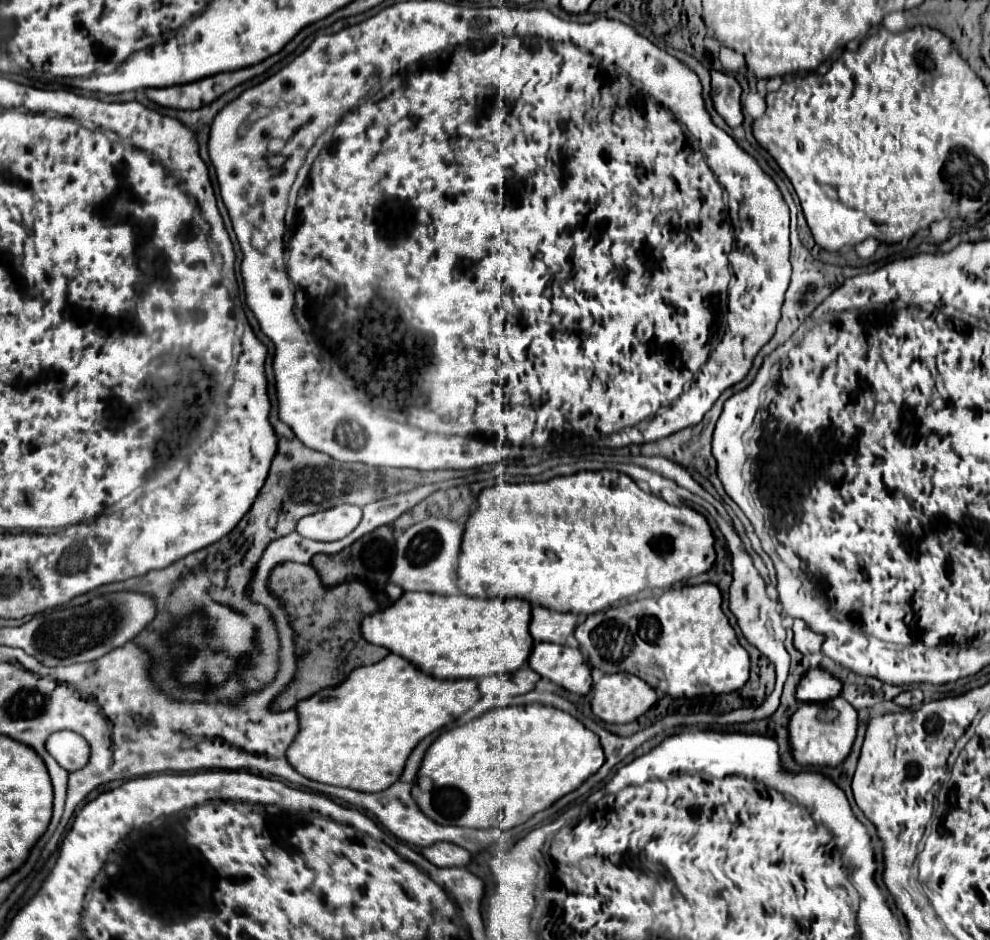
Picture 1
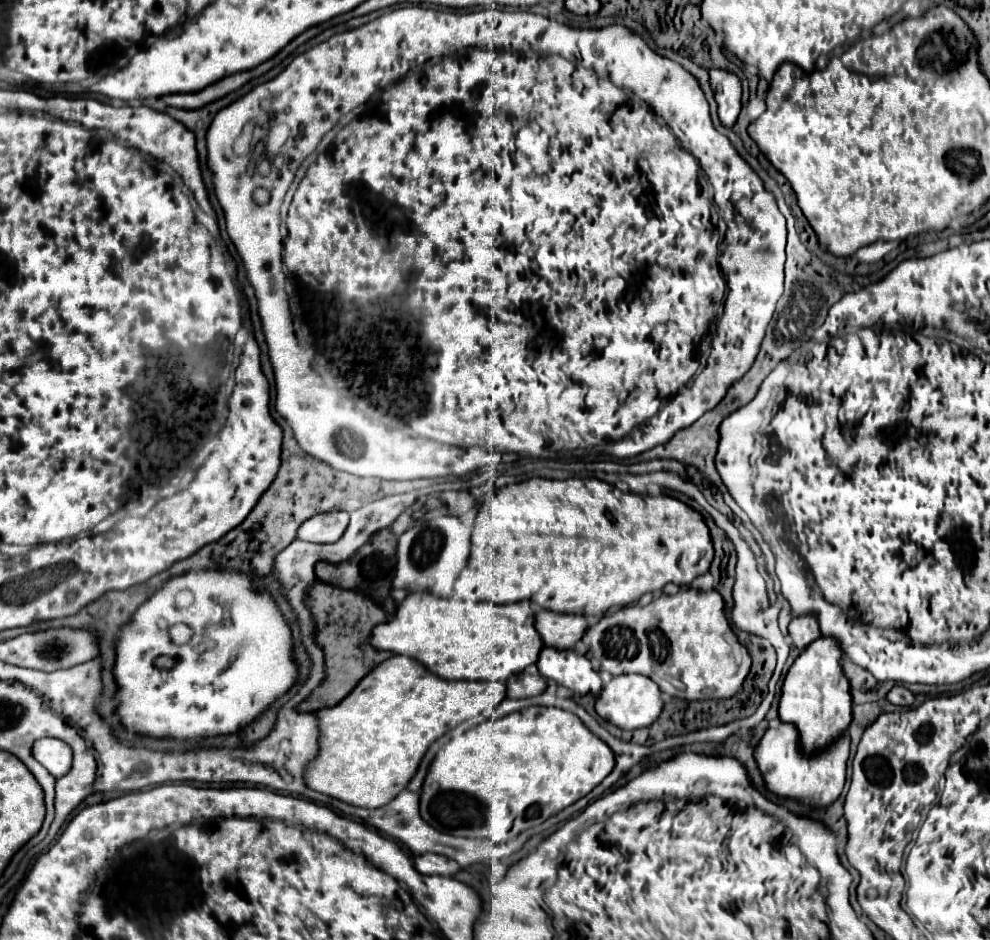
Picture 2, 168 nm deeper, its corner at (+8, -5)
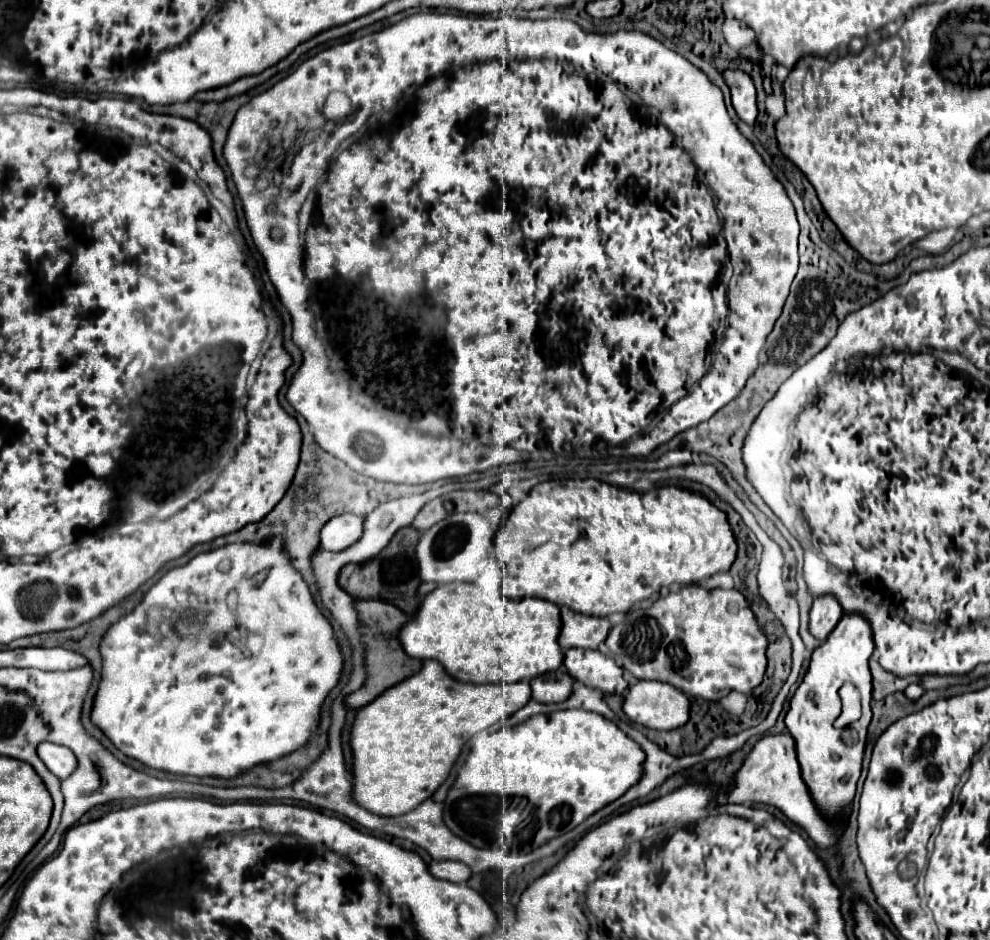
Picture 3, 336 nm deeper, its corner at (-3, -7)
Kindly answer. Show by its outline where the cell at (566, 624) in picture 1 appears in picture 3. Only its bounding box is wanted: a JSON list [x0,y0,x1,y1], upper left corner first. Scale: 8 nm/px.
[559,608,611,648]

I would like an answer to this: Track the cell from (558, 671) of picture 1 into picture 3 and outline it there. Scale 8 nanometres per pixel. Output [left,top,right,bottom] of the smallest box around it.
[563,650,627,694]

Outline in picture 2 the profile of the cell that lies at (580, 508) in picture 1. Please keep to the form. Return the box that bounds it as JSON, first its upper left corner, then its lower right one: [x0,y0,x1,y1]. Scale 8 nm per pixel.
[458,478,714,616]

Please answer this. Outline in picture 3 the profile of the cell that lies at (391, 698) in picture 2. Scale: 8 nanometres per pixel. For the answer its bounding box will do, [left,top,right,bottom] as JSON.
[349,660,529,816]

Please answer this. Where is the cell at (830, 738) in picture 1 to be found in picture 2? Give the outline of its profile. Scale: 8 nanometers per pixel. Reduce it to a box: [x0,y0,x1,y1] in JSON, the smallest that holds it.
[754,722,850,810]

